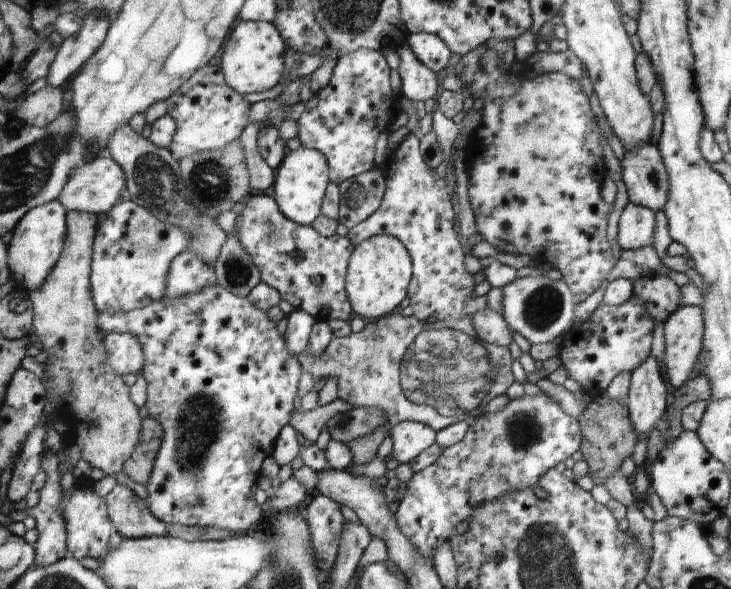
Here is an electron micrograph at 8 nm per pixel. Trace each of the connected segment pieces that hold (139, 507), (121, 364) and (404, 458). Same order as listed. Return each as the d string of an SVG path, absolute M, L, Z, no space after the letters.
M114 484L106 498L112 522L122 538L166 535L165 522L158 520L149 510L147 501L137 496L130 487Z
M130 332L107 333L104 346L108 351L108 362L112 370L122 374L138 374L144 368L143 346Z
M416 421L396 424L390 431L393 440L391 457L399 463L410 463L416 456L435 443L437 432L429 426Z

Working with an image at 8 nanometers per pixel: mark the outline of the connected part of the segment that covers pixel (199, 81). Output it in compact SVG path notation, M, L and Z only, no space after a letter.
M208 64L196 70L194 74L178 90L175 90L170 97L166 99L167 113L175 120L177 129L174 138L168 148L170 154L174 158L183 159L187 156L192 156L194 153L204 151L220 150L239 140L244 128L248 124L254 124L254 120L250 118L250 103L242 98L223 78L223 67Z

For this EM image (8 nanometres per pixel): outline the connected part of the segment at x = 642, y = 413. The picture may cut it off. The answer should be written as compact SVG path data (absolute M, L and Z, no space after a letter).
M648 357L638 369L631 373L631 390L628 392L626 402L628 414L634 427L634 434L637 437L650 435L654 430L656 422L662 418L666 408L670 408L666 400L668 400L668 386L662 380L658 360L656 357Z

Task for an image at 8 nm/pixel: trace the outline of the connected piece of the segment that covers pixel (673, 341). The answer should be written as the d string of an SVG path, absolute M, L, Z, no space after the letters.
M682 304L664 321L665 350L663 361L666 374L668 374L668 382L672 383L673 389L679 389L691 377L692 370L695 370L696 360L703 352L705 328L703 310L698 306L684 306Z

